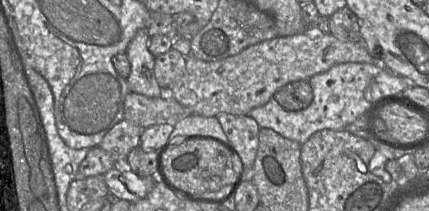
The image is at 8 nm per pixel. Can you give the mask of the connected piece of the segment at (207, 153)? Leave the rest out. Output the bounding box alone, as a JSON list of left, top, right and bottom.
[162,138,238,195]

